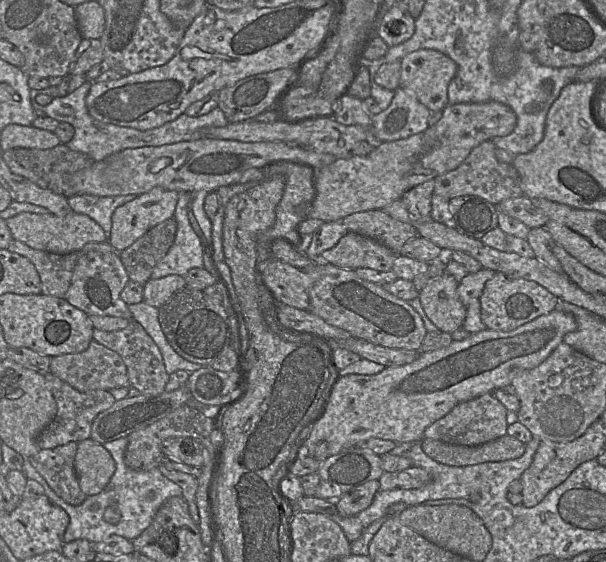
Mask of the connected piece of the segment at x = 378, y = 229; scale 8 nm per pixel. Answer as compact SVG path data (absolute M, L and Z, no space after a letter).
M382 209L357 212L342 222L348 231L371 238L397 254L407 241L418 235L413 226L392 218Z

